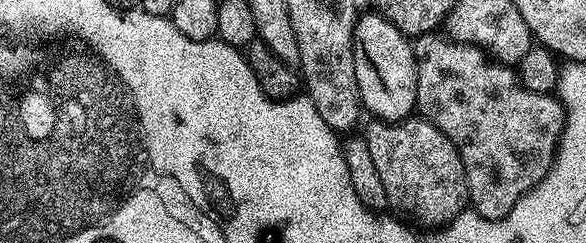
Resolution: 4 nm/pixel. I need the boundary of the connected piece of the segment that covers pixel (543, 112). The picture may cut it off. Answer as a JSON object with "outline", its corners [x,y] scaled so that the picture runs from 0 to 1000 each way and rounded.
{"outline":[[[749,132],[724,136],[718,152],[703,169],[703,218],[710,235],[710,305],[713,309],[713,374],[710,379],[710,449],[715,477],[725,498],[734,502],[782,621],[788,654],[788,687],[795,704],[795,753],[799,757],[799,819],[804,856],[817,893],[829,897],[831,909],[853,909],[870,885],[870,868],[887,819],[898,807],[922,749],[942,683],[949,671],[949,630],[956,609],[956,564],[962,551],[962,510],[966,502],[966,461],[962,428],[956,420],[954,395],[940,383],[920,383],[904,374],[887,333],[886,296],[872,263],[846,247],[845,230],[834,226],[828,206],[819,202],[814,185],[797,185],[787,169],[773,169],[770,148],[756,144],[751,152]]]}

